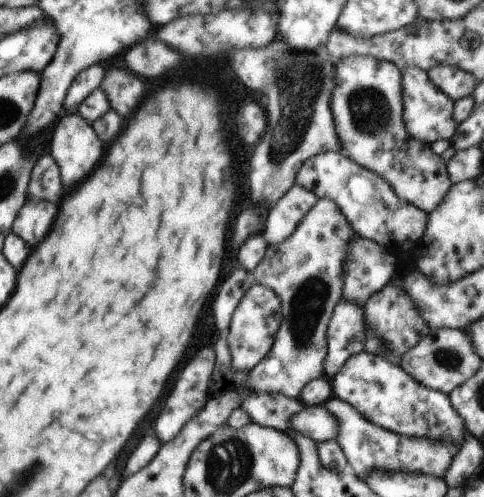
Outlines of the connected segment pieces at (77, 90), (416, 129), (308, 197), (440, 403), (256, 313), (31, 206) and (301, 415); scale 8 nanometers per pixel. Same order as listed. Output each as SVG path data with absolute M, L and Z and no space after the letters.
M100 66L80 70L72 81L70 88L68 88L64 99L64 107L68 108L71 113L78 113L80 102L84 102L88 94L100 86L102 78L104 78L104 70Z
M408 66L401 70L402 98L404 104L403 120L408 134L414 140L431 145L438 140L451 141L456 134L458 122L452 118L454 100L442 92L431 80L425 70Z
M294 183L268 213L262 234L266 244L276 246L288 240L288 236L296 232L298 224L314 208L318 199L310 190L300 188L299 184Z
M362 351L350 356L330 380L333 396L348 402L368 422L406 438L430 438L462 444L466 426L452 408L449 395L414 380L398 362Z
M254 282L237 304L228 328L226 342L232 359L232 370L249 373L265 358L274 344L282 317L282 303L278 295L271 288Z
M27 198L24 206L16 214L12 232L20 236L28 246L38 246L50 232L56 214L58 214L56 204Z
M323 405L304 407L298 414L290 418L290 430L308 436L314 442L328 442L338 438L336 416L329 414Z

